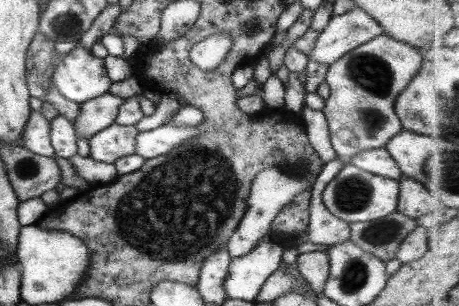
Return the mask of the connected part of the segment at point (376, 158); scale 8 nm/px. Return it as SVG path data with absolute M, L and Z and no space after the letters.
M375 148L359 152L349 164L355 166L363 172L382 176L383 178L391 178L393 180L400 179L400 170L396 162L389 157L384 148Z

